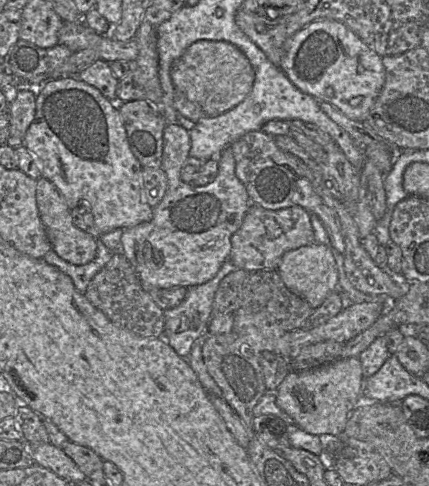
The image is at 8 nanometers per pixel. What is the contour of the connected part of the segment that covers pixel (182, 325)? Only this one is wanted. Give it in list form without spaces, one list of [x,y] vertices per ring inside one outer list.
[[[227,260],[213,279],[201,285],[186,287],[188,289],[187,295],[178,306],[163,310],[165,317],[165,331],[163,337],[179,356],[187,359],[196,339],[200,336],[208,335],[208,324],[212,316],[216,291],[221,281],[236,270],[240,269],[230,260]]]

